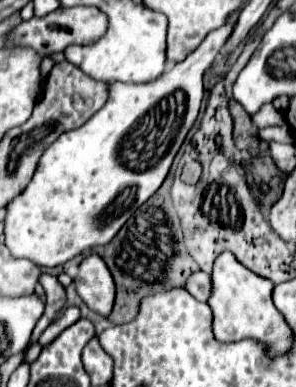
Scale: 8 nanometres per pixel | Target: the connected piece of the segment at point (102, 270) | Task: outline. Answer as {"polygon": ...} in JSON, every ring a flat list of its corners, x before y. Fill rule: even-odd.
{"polygon":[[91,253,83,259,83,263,79,265,79,275,75,277,73,285,91,311,109,317,115,305,117,289,107,263,97,253]]}

